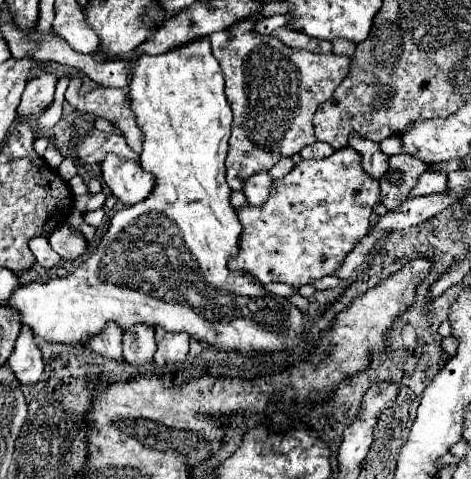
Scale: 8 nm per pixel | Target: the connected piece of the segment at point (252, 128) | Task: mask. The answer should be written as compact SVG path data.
M247 17L231 27L213 33L211 47L225 73L225 95L233 111L229 153L227 153L227 183L233 191L243 191L245 181L253 173L269 171L285 157L293 157L303 147L315 143L313 115L327 101L335 87L349 73L349 57L313 55L287 47L273 35L255 31L259 17Z

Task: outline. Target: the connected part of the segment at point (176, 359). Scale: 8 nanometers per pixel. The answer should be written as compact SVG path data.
M155 329L155 341L157 341L155 363L159 367L169 363L181 365L187 359L189 337L185 337L185 333L165 333L163 329Z

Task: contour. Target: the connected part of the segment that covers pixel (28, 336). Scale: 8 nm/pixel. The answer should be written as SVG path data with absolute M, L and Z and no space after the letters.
M21 327L13 357L9 357L7 365L11 367L19 383L35 385L39 381L43 373L43 359L41 359L39 347L33 341L33 333L29 333L29 329Z

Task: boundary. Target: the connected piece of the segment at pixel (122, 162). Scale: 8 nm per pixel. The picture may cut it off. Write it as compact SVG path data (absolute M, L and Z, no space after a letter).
M107 157L101 165L103 183L123 205L145 201L155 189L153 175L141 169L139 163L123 157Z

